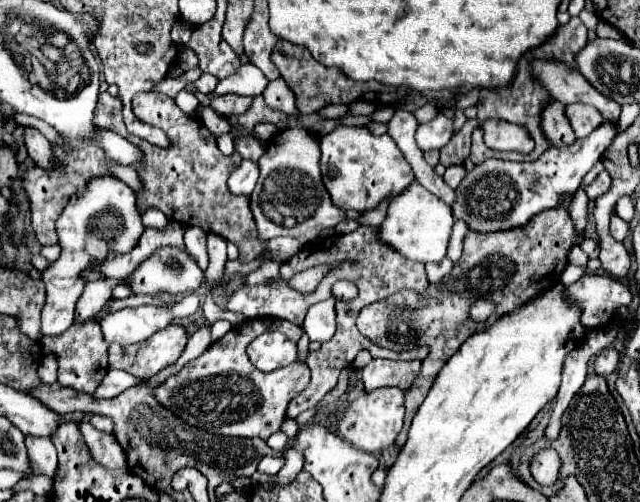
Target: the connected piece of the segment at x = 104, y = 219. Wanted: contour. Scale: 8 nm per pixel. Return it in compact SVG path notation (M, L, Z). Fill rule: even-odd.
M109 175L93 177L87 181L85 191L71 195L71 201L57 219L55 229L61 255L41 275L47 289L47 301L41 313L41 333L49 337L57 337L71 327L75 319L75 305L83 295L83 287L87 283L81 273L93 271L93 267L101 265L109 255L123 255L131 251L131 247L135 247L135 243L139 241L143 223L137 209L135 191L123 181Z

